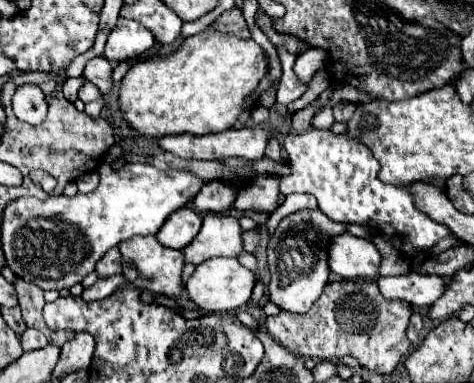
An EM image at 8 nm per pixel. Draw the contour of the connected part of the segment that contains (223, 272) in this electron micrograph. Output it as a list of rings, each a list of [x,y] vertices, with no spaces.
[[[212,257],[196,267],[192,277],[186,283],[186,293],[190,301],[208,311],[208,313],[224,313],[224,311],[234,311],[250,301],[254,287],[254,273],[248,271],[238,263],[234,257]]]

